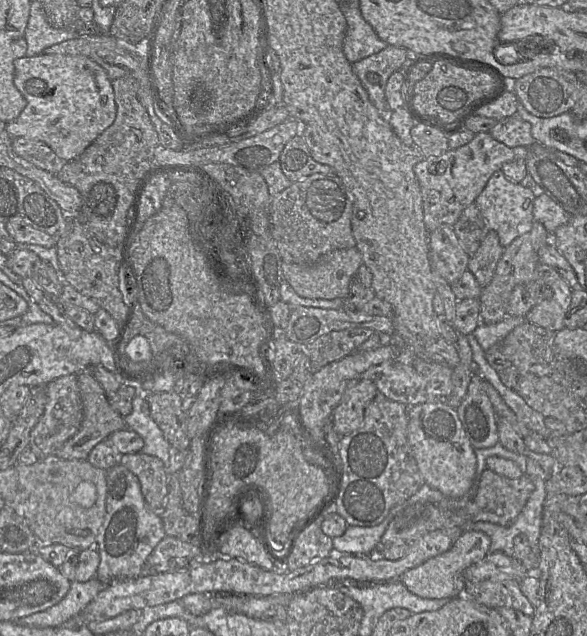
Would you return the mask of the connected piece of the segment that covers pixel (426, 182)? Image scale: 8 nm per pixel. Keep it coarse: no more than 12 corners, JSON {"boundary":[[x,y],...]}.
{"boundary":[[489,132],[414,166],[429,232],[529,149]]}

